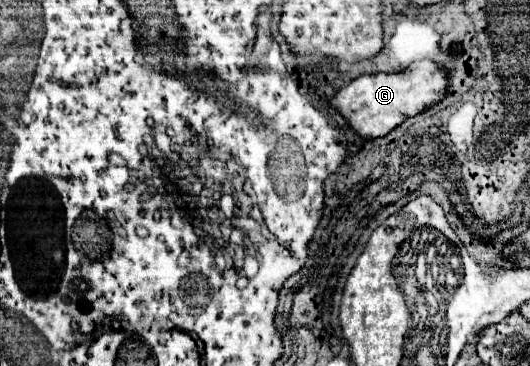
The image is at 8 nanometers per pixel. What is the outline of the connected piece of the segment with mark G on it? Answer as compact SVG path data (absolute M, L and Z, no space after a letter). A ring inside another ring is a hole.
M431 60L413 62L407 70L397 74L363 74L339 88L331 96L331 106L347 120L353 132L357 132L363 140L373 140L377 136L389 134L405 118L415 116L427 106L439 102L447 90L445 74L447 72Z

